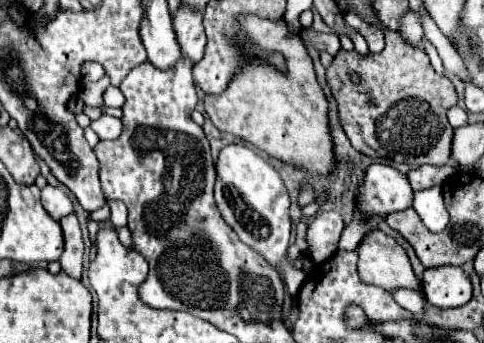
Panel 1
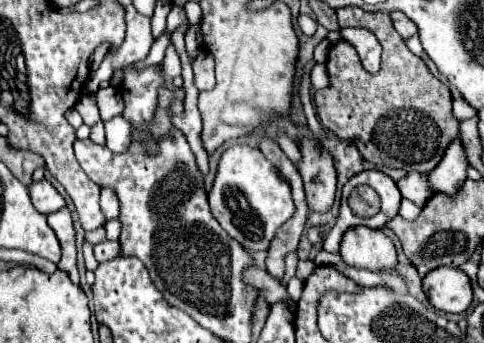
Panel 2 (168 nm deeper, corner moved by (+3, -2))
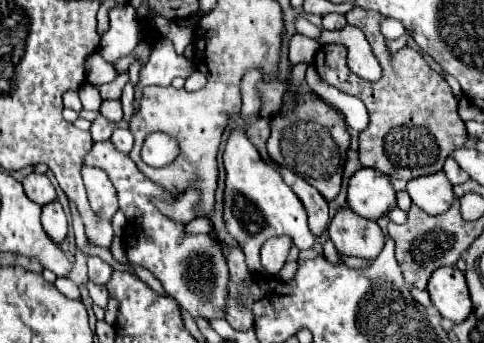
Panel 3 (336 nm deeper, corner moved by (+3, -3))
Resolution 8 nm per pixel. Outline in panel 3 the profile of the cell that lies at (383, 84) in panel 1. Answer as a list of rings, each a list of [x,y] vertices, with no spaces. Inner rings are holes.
[[[354,8],[346,14],[346,20],[366,34],[372,52],[382,66],[382,78],[378,82],[366,82],[356,76],[346,64],[346,48],[338,44],[322,46],[314,56],[314,68],[324,82],[330,82],[344,94],[360,98],[368,108],[370,124],[360,134],[362,166],[376,168],[382,174],[400,180],[440,172],[448,154],[466,142],[466,126],[458,116],[458,100],[454,98],[450,86],[428,66],[420,52],[402,48],[396,56],[388,54],[380,32],[380,14]]]

